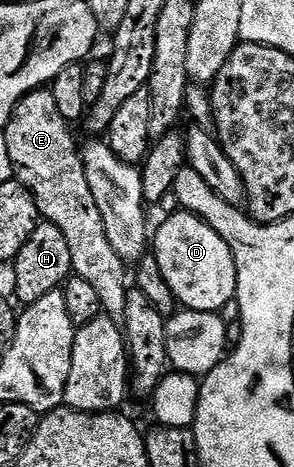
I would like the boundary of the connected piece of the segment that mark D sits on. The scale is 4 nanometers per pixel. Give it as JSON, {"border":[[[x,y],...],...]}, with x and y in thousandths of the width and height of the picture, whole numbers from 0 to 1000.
{"border":[[[595,452],[571,473],[541,482],[541,493],[520,499],[520,557],[527,570],[548,580],[561,606],[575,606],[575,623],[588,623],[599,647],[626,662],[697,666],[701,670],[745,670],[772,651],[799,645],[799,617],[806,615],[806,572],[786,544],[779,520],[731,493],[714,473],[690,473],[633,452]]]}

